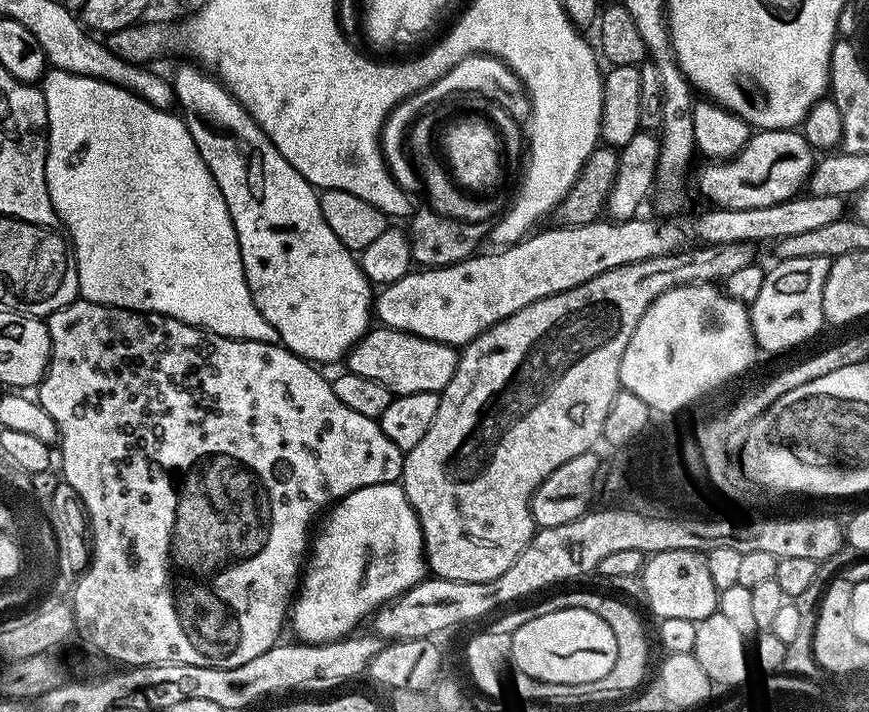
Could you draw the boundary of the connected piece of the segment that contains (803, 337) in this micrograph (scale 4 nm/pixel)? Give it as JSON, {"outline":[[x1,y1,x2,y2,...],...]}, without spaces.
{"outline":[[790,258,789,260,782,260,773,263,773,268,769,267,764,273,764,281,762,282,761,289,758,293,758,298,754,298,750,304,750,315,752,317,752,336,756,339,756,347,761,353,764,352,784,352,787,348,796,348,799,344,804,344,816,332,816,316,817,320,823,317,824,311,822,310,822,290,824,283,828,277,829,258]]}

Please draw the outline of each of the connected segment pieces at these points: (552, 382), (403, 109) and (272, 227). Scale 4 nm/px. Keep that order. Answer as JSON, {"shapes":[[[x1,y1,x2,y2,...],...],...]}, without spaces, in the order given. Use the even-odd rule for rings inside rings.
{"shapes":[[[746,240,744,242,730,242,729,244,705,244,703,246,688,246,679,252,673,252,671,256,655,256,654,258,646,258,642,262,630,262,626,266,618,266,614,270,606,270,602,274,598,274,594,278,590,278,590,282,582,282,582,286,574,286,570,290,565,292,559,292,553,296,547,296,542,298,538,302,530,302,530,306,526,306,522,310,518,310,518,314,510,314,510,318,506,318,502,322,495,324,493,328,485,330,481,336,475,336,469,344,463,345,462,351,459,353,456,361,456,369,454,370,454,378,450,378,450,382,444,391,440,393,440,401,438,402,438,414,434,414,434,422,430,422,430,430,426,430,426,435,422,437,422,442,418,442,418,446,414,446,409,450,404,458,404,475,402,477,402,483,404,486,404,493,406,498,410,502,410,506,416,511,416,517,420,523,420,534,424,545,424,558,426,561,426,568,433,577,440,577,442,579,452,579,454,582,490,582,491,579,498,578,500,575,506,573,509,570,519,555,522,554,523,550,531,542,534,525,532,522,532,510,524,510,524,507,518,506,518,498,512,496,518,492,516,486,522,486,522,470,528,470,528,468,548,468,548,476,554,474,554,470,558,470,558,466,562,466,566,462,570,462,570,458,578,458,578,454,583,452,593,451,601,443,604,434,604,423,606,422,606,413,610,410,610,402,614,402,616,393,621,391,620,386,620,363,622,362,622,354,626,354,626,342,630,342,630,334,634,334,634,330,638,326,638,322,642,318,642,314,646,314,646,310,651,304,656,301,662,294,666,294,672,288,680,288,683,284,705,284,711,282,724,282,728,276,737,273,738,270,746,266,747,264,753,263,757,259,754,244],[468,468,482,468,482,474,478,478,474,478,474,472,472,472,472,480,468,480],[508,468,516,468,520,470,520,476,512,476,508,478]],[[483,54,467,56,462,62,458,62,458,66,451,68,440,80,436,80,422,91,406,97,397,108,392,109,392,113,384,120,384,130,380,134,380,147,384,153,384,161,390,170,390,174,396,179,403,192,416,194,422,188,408,150,408,130,418,116,425,115,431,104,436,104,443,98,444,91,447,88,457,88,460,92,481,92,486,99,493,100,510,119,524,120,524,122,532,119,532,103,528,97,528,92,524,89,524,84,501,60]],[[184,62,180,69,176,72,176,77,171,77,170,83,174,93,175,103,180,104,179,111,182,113,184,127,187,136,192,139,192,145,198,146,197,154,202,162,206,162,208,167,208,175,214,178,216,183,216,191,222,194,224,206,230,210,230,218,232,219,232,231,238,234,238,242,240,243,240,265,244,268,243,283,246,285,246,292,252,295,252,304,260,311,260,316,277,332,279,343,283,347,291,350,296,356,301,356,304,360,311,362,316,366,325,366,324,364,332,364,335,360,343,361,351,350,353,344,357,340,363,338,364,333,369,331,370,325,374,320,374,288,368,283,366,274,362,274,360,269,360,261,346,246,342,246,342,242,338,242,338,237,334,235,334,230,330,230,330,226,326,226,326,218,322,218,322,206,317,189,312,187,312,183,306,178,302,178,302,174,298,174,298,170,294,170,294,166,290,166,290,162,286,162,286,158,282,158,282,154,278,154,278,150,274,146,274,142,270,142,270,138,263,130,254,122,254,118,250,118,250,114,245,108,239,104,236,99,231,96,227,88,216,79,215,75,209,74,205,69,197,66,192,62]]]}

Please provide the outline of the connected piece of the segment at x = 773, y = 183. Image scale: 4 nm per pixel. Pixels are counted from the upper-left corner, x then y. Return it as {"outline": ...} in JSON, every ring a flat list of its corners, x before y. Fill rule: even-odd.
{"outline":[[765,128,753,131,746,146,742,146,740,153,732,159,701,163,696,184,700,187,701,194,709,200,707,203,718,208,750,210,758,206,774,206,778,202,786,202,807,185,813,163,814,150,806,142,803,131,791,128]]}

